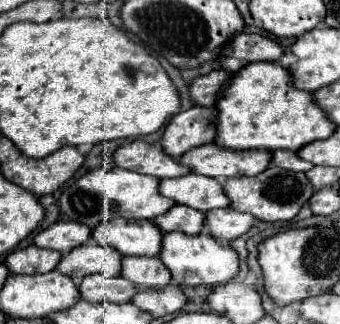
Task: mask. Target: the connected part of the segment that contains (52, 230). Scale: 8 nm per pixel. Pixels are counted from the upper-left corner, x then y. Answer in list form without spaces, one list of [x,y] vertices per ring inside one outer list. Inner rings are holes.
[[[55,222],[37,234],[33,244],[39,248],[51,248],[61,254],[67,254],[73,248],[77,248],[89,240],[91,240],[89,226],[79,226],[77,222]]]

